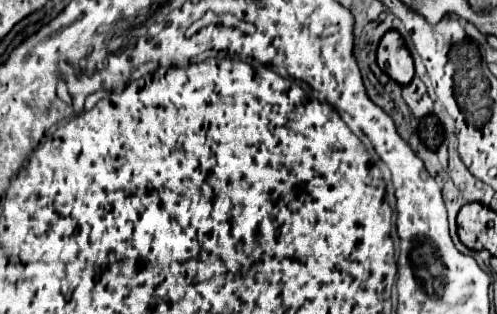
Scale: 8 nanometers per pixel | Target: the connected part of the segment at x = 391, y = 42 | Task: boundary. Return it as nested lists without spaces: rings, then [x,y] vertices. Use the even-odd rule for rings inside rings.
[[[388,31],[378,45],[378,67],[398,85],[408,85],[414,77],[414,63],[398,31]]]

